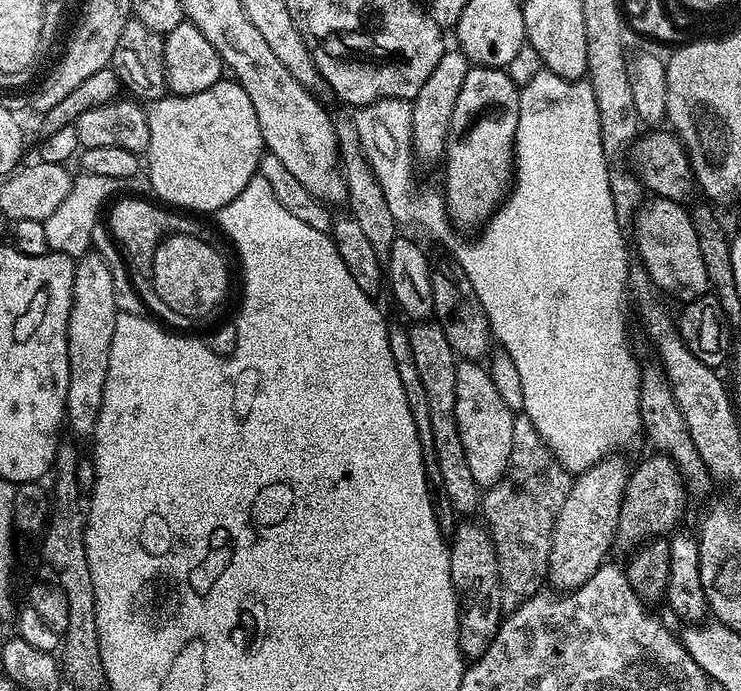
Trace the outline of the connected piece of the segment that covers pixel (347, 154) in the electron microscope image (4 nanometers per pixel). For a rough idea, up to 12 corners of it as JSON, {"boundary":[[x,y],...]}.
{"boundary":[[355,123],[334,125],[347,209],[387,261],[398,225]]}

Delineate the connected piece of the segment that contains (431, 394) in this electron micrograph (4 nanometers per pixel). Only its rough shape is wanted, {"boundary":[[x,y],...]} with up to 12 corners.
{"boundary":[[429,318],[407,331],[426,390],[434,471],[464,518],[481,507],[458,434],[456,351]]}

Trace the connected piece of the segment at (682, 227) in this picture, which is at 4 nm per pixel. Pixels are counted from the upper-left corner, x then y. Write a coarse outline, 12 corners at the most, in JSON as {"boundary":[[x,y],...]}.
{"boundary":[[659,197],[637,212],[639,261],[663,295],[709,291],[691,213]]}

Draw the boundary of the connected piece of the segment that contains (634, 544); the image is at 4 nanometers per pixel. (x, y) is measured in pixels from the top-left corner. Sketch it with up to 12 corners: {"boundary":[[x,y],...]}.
{"boundary":[[656,452],[629,473],[615,547],[669,535],[688,492]]}

